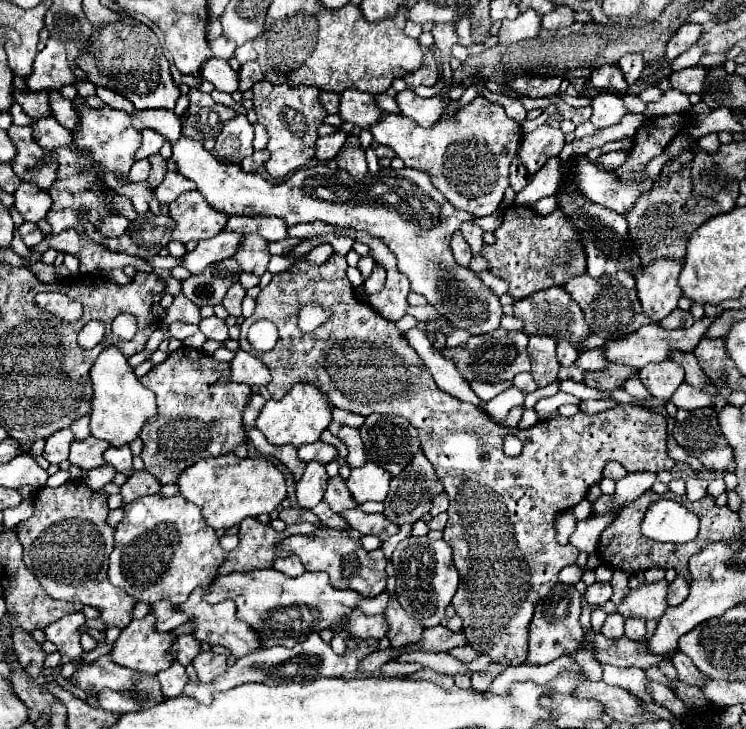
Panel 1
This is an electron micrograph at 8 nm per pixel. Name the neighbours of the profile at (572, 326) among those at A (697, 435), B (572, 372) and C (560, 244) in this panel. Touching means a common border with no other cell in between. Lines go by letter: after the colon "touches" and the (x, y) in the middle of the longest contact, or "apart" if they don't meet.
A: apart
B: apart
C: touches (537, 291)

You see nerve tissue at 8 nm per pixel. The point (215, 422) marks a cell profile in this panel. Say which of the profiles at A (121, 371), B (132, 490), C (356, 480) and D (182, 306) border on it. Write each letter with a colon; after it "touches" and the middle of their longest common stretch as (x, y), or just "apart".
A: touches (156, 404)
B: touches (153, 476)
C: apart
D: apart

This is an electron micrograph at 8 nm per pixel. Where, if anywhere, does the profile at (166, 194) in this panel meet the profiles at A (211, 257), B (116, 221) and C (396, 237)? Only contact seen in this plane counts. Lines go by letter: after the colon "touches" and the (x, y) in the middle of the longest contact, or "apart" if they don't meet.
A: apart
B: apart
C: touches (188, 178)

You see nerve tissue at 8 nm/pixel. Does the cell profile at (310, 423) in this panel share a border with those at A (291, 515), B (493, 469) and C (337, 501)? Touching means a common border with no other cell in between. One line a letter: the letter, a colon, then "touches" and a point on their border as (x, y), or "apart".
A: apart
B: touches (311, 384)
C: apart

